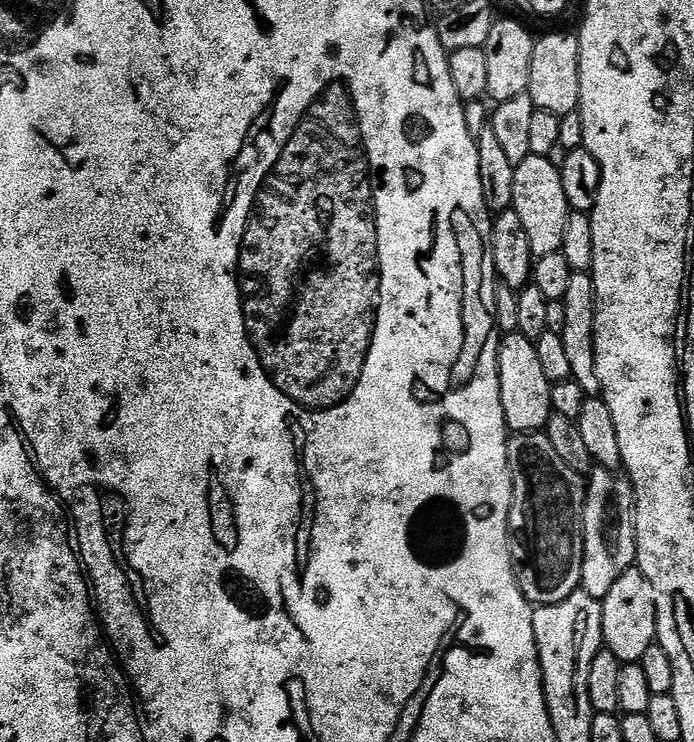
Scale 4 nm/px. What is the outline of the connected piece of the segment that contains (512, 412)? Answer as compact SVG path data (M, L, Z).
M515 330L505 340L499 341L496 349L496 365L500 375L500 397L504 420L508 423L509 433L538 432L547 429L548 419L554 415L551 404L553 381L546 378L542 371L542 362L538 362L538 350L535 343L527 340Z

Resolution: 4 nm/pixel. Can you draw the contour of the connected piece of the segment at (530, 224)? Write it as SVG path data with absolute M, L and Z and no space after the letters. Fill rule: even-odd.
M527 156L516 165L514 174L513 210L522 218L526 238L530 238L533 257L554 254L562 246L562 234L566 234L566 222L570 211L566 202L566 190L562 190L560 169L551 165L546 156Z

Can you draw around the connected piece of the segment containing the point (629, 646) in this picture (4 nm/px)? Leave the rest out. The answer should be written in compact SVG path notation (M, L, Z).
M633 566L610 586L610 594L603 600L602 630L604 644L621 664L635 664L640 661L642 654L650 650L650 646L657 643L656 638L656 603L652 587L646 577L640 573L639 567Z

